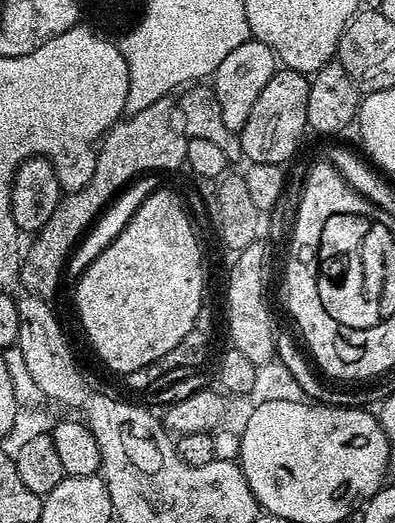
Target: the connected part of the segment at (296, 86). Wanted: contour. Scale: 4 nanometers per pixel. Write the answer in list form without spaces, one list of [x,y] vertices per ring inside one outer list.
[[[287,68],[277,69],[270,80],[266,80],[266,88],[262,88],[258,100],[254,100],[246,124],[238,131],[241,155],[248,158],[249,163],[284,166],[295,156],[304,133],[310,130],[306,116],[309,81],[309,75]]]

